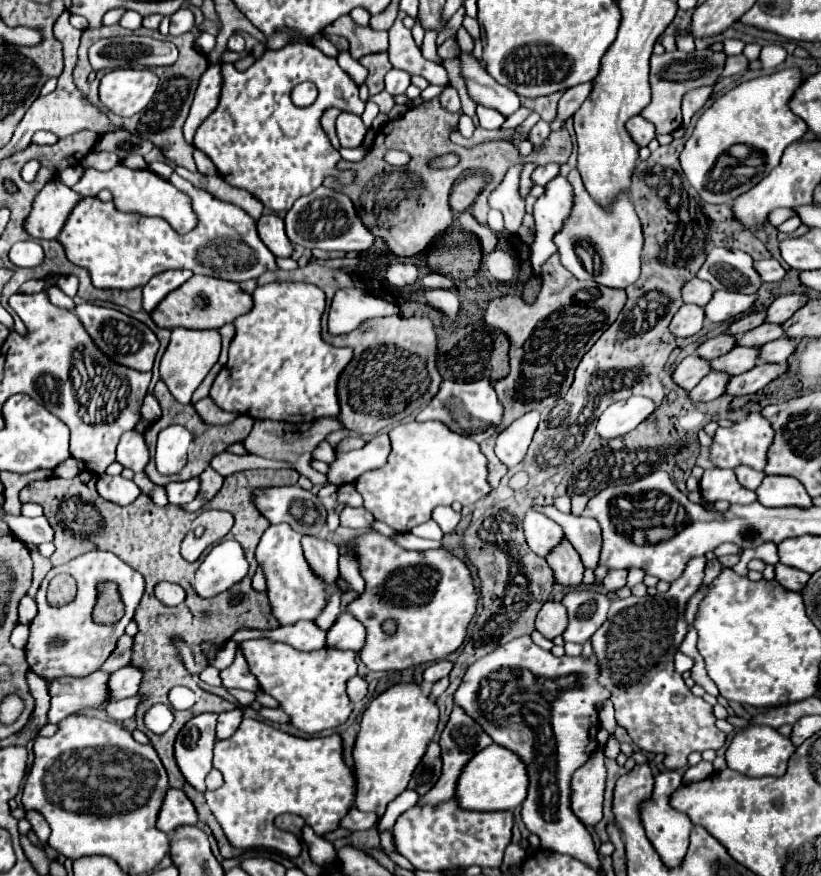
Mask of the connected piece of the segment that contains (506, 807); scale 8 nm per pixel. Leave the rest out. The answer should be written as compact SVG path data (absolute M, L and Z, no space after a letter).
M492 743L488 745L488 749L476 753L476 757L472 757L472 761L464 767L456 797L460 801L460 807L472 811L514 811L526 799L526 793L528 771L524 761L510 749Z

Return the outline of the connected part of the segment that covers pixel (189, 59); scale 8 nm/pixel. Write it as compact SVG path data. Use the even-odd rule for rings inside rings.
M194 29L194 31L186 33L184 37L172 37L172 35L162 37L158 31L152 31L152 37L164 39L164 41L172 41L172 43L178 47L178 51L180 51L180 57L178 57L178 61L176 61L174 65L170 65L170 67L154 67L154 69L152 69L152 71L160 77L162 89L160 89L160 91L156 93L156 97L152 99L150 107L144 109L142 113L134 115L134 117L124 119L124 117L118 117L118 115L110 113L108 109L104 111L104 113L112 119L114 125L124 127L124 129L128 129L128 131L132 131L132 133L136 133L136 135L140 135L140 137L152 141L156 147L160 147L160 149L164 151L164 155L166 155L174 165L186 167L188 171L196 171L194 157L192 157L194 145L184 141L182 125L184 125L184 121L186 121L186 117L188 117L188 111L190 111L190 105L192 105L192 99L194 99L194 91L196 91L196 87L198 87L200 75L208 69L208 59L202 57L202 55L196 51L196 47L194 47L194 41L196 41L198 33L200 33L200 31Z

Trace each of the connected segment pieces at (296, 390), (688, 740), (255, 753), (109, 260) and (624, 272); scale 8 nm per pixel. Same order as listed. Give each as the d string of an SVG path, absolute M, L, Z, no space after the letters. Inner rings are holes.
M276 281L254 291L254 309L234 321L236 337L232 339L228 363L216 377L210 397L218 407L236 411L252 419L274 419L284 423L312 423L322 417L340 413L336 385L340 373L352 359L352 349L334 347L322 339L320 317L326 307L326 295L312 283Z
M694 557L688 565L686 571L680 579L676 579L668 593L658 595L656 599L650 595L644 597L634 597L630 595L628 599L614 599L608 611L606 623L592 635L592 645L594 653L600 661L600 683L604 683L612 691L612 703L616 709L616 723L628 731L632 741L650 753L664 753L664 765L666 769L684 769L686 759L692 751L706 751L714 749L718 751L724 741L726 733L716 729L716 717L712 715L712 705L708 705L702 697L696 697L690 687L684 683L682 675L674 671L674 653L678 651L684 635L688 633L688 625L684 619L686 611L686 601L698 591L704 579L704 567L706 567L706 557Z
M242 719L236 733L228 739L216 741L214 747L214 767L222 773L224 785L216 791L206 791L206 803L210 811L216 815L222 825L228 841L238 849L266 849L279 851L285 856L298 857L302 850L301 839L288 831L281 831L274 825L274 819L282 813L296 813L308 819L308 825L318 833L330 833L340 827L340 819L348 813L348 807L354 799L354 773L346 767L342 759L342 739L332 733L326 737L296 737L290 733L282 733L272 725L260 719Z
M180 175L170 179L176 187L190 195L198 215L198 227L186 235L172 231L160 217L138 213L122 213L114 203L104 203L98 197L86 197L72 209L58 241L66 249L66 257L80 267L90 269L92 285L98 289L134 289L146 285L152 275L168 269L190 269L196 275L208 275L242 283L256 279L268 269L276 269L270 249L260 241L256 221L240 207L226 203L204 189L194 187Z
M570 171L568 181L576 193L576 213L572 213L562 233L554 237L564 267L580 281L590 279L612 289L626 289L640 277L640 251L642 251L642 229L634 213L634 205L628 195L616 197L610 211L598 207L582 185L578 171Z

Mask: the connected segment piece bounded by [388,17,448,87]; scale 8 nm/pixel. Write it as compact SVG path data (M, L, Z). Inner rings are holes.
M398 17L390 29L390 47L388 47L390 63L396 69L408 71L410 75L422 75L432 85L444 87L448 83L448 73L442 65L432 63L422 57L420 47L414 43L410 29L402 25L402 19Z

